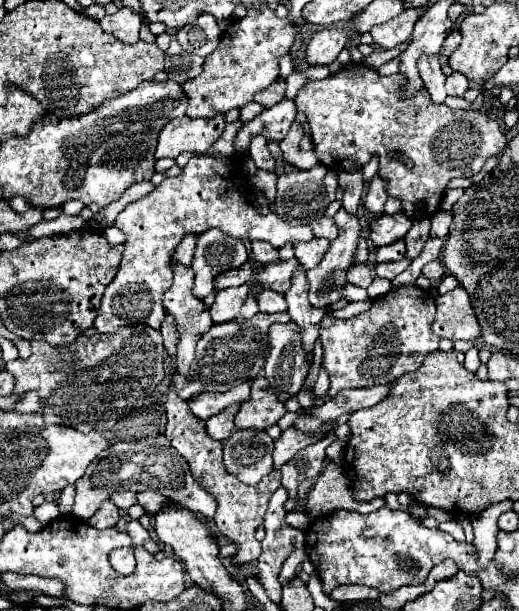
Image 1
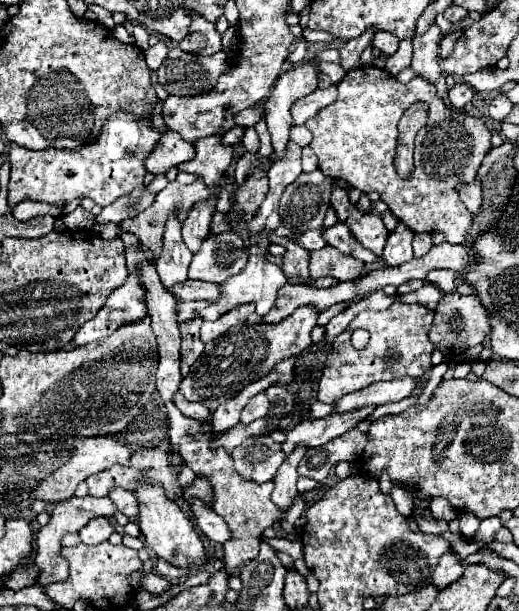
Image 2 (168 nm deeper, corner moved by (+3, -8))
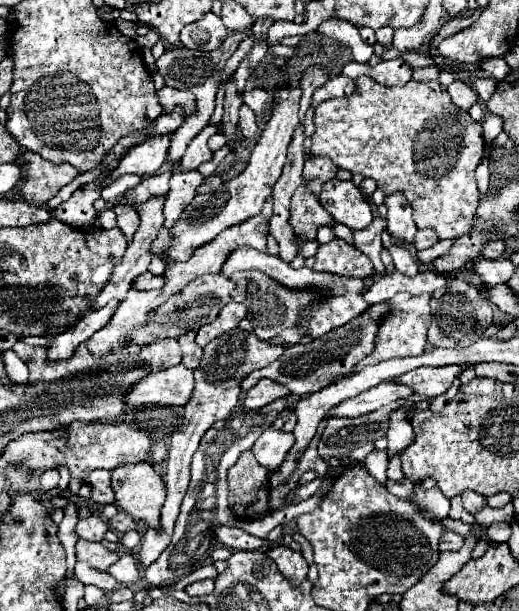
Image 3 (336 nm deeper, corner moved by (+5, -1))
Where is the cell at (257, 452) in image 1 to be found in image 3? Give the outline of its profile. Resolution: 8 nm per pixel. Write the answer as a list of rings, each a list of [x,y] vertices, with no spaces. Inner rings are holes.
[[[267,429],[255,441],[251,451],[255,453],[255,459],[259,465],[263,465],[267,469],[277,469],[279,463],[283,463],[285,455],[293,443],[295,443],[295,437],[291,433]]]

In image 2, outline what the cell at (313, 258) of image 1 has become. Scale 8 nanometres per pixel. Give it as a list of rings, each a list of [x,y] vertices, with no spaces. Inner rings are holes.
[[[325,246],[323,250],[311,252],[311,278],[321,278],[321,276],[331,276],[335,280],[357,280],[363,276],[365,264],[359,260],[341,254],[333,246]]]

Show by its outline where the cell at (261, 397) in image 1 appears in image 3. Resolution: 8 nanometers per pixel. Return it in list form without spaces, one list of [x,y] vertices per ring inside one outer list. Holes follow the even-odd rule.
[[[261,379],[255,387],[251,387],[243,399],[243,405],[245,409],[259,409],[275,399],[281,399],[289,395],[289,389],[285,389],[283,385],[279,383],[273,383],[271,379]]]

